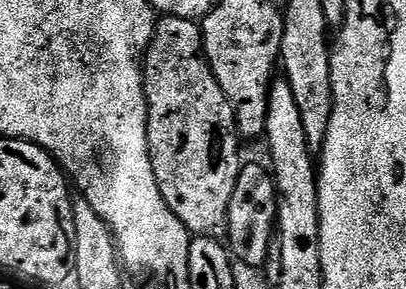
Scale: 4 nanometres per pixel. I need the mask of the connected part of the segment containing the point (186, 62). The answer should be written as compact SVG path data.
M161 16L157 21L157 29L153 31L153 40L149 43L149 51L145 54L143 61L145 70L145 93L149 103L149 153L151 162L155 170L155 178L159 182L159 190L167 202L167 206L177 215L179 222L189 229L193 234L213 234L216 228L224 229L227 224L228 206L232 200L232 194L235 193L236 182L240 176L243 165L242 158L237 157L237 140L239 133L237 131L237 119L233 113L233 105L223 94L215 74L209 69L209 61L203 55L203 41L201 39L201 25L198 21L188 20L187 18L175 18L174 16Z

